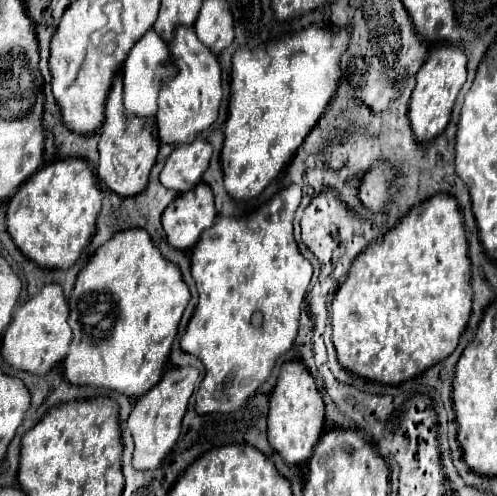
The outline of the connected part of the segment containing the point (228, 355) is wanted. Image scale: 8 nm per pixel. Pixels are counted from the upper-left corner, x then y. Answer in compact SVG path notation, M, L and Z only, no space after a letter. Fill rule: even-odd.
M292 184L280 190L266 206L262 206L254 214L240 218L218 216L214 226L206 230L200 236L198 244L192 248L192 278L196 282L200 300L186 326L180 346L184 352L196 354L206 368L206 376L200 384L200 390L196 392L198 414L232 412L240 408L248 400L248 396L252 396L258 386L270 376L270 370L274 368L278 356L288 352L296 338L302 300L312 278L312 264L300 254L292 236L292 220L300 204L300 194L300 186ZM254 312L262 312L264 316L260 326L252 326L250 322Z

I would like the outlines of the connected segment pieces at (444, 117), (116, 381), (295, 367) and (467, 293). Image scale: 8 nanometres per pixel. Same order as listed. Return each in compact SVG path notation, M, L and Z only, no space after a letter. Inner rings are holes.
M446 44L430 50L426 62L416 74L416 88L412 92L410 112L408 112L416 140L430 142L432 138L444 132L450 120L450 110L454 106L454 100L464 82L466 82L466 54L462 48Z
M142 228L116 232L80 270L70 296L74 332L64 358L64 376L72 384L110 388L124 396L142 396L158 384L190 290L176 264L166 260Z
M286 362L280 366L278 382L270 394L268 442L284 458L286 464L302 464L312 456L314 444L324 428L324 402L316 382L302 362Z
M436 194L404 214L394 228L366 246L332 300L332 344L338 362L372 382L400 384L454 352L472 310L466 226L454 196Z

